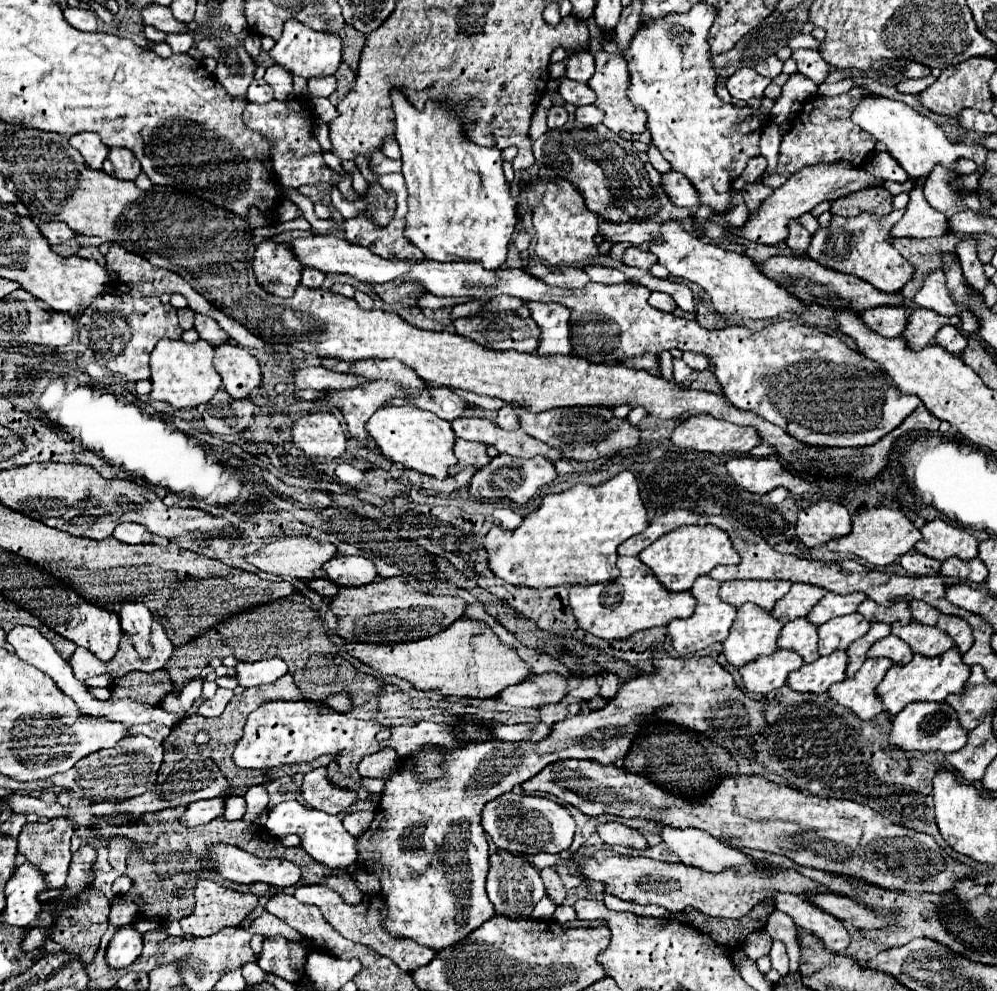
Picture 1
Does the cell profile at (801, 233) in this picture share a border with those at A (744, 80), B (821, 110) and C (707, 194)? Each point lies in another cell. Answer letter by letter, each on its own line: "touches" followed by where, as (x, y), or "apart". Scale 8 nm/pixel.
A: apart
B: apart
C: apart

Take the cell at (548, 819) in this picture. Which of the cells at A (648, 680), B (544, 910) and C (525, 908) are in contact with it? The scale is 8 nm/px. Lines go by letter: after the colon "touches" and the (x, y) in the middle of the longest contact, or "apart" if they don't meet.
A: touches (485, 804)
B: apart
C: touches (512, 852)

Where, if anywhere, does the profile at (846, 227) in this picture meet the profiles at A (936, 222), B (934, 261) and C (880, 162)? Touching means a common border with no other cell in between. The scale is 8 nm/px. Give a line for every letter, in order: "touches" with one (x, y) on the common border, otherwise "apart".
A: touches (897, 222)
B: touches (906, 260)
C: apart

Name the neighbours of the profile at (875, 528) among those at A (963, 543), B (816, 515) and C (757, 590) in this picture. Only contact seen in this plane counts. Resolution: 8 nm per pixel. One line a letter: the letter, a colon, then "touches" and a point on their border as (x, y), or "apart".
A: touches (921, 536)
B: touches (845, 534)
C: apart

